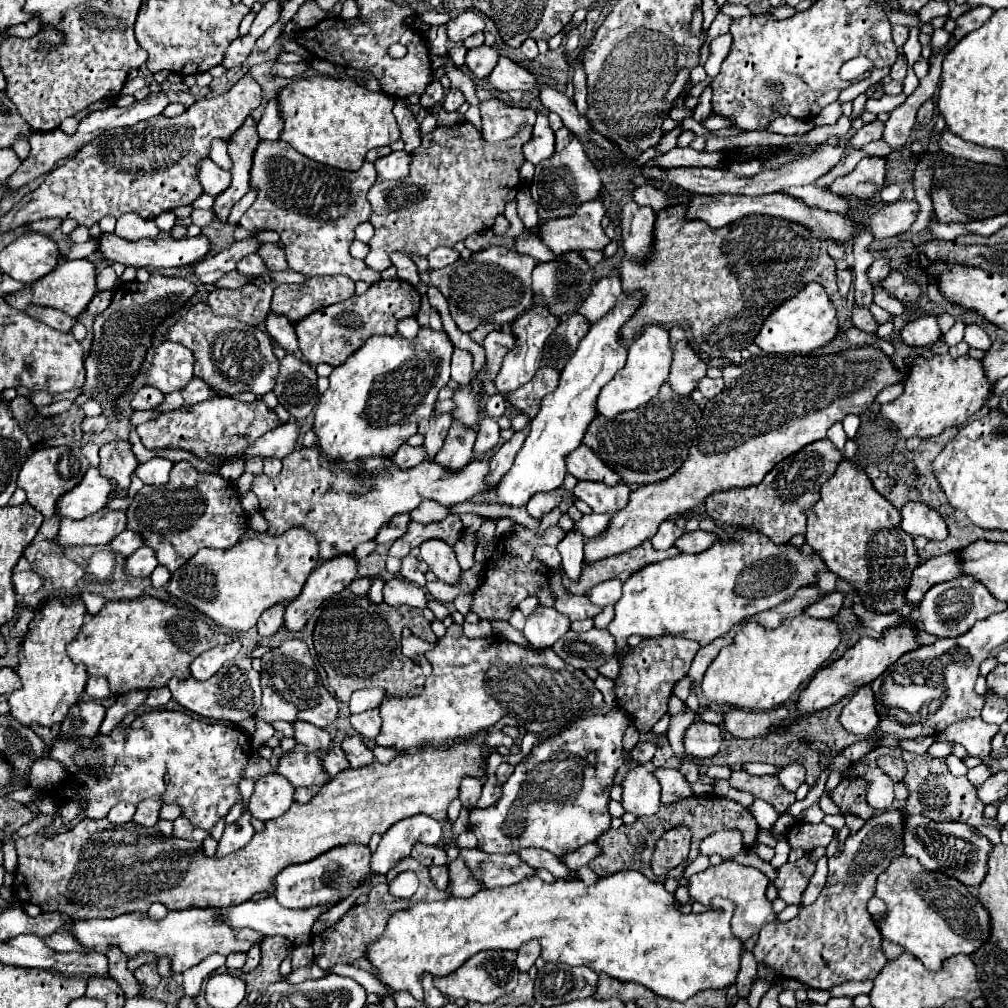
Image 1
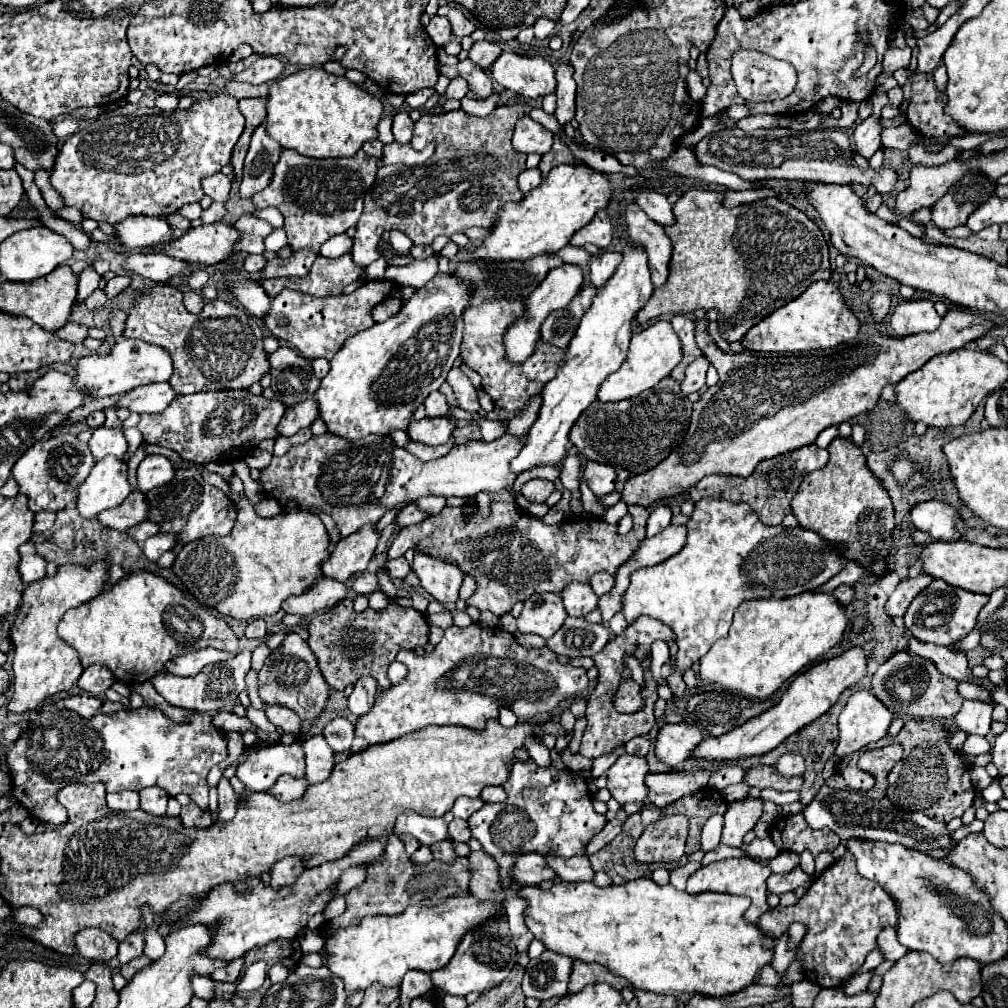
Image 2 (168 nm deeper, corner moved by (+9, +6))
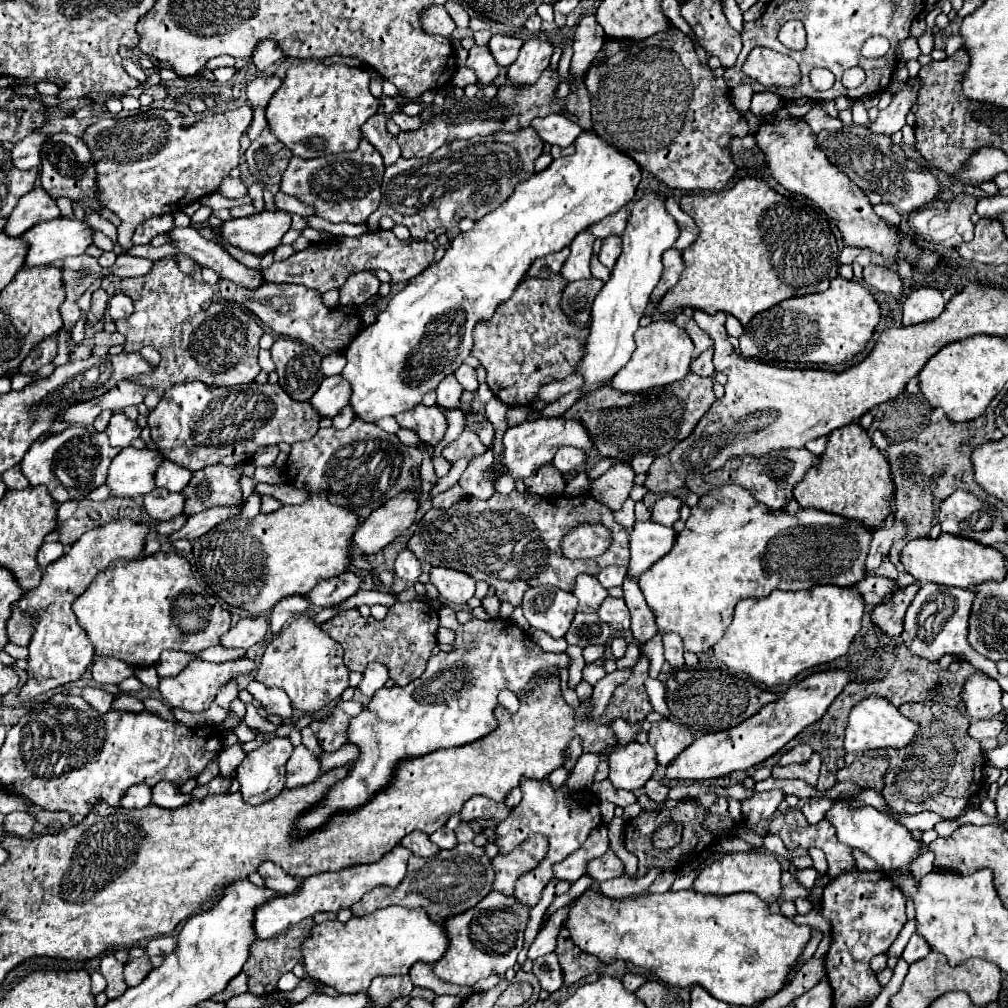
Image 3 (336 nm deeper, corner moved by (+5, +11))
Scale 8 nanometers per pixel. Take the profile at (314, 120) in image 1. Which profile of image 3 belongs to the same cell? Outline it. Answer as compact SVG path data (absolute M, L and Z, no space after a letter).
M304 61L286 71L286 79L266 107L270 131L292 155L314 159L330 153L358 149L360 127L378 111L378 99L370 93L370 73L362 67L342 63L324 65L322 61Z

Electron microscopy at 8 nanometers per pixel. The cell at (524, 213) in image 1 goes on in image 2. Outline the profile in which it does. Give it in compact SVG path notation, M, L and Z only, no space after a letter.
M538 168L524 170L524 172L518 176L518 186L520 186L520 190L522 190L524 196L526 196L530 190L534 190L540 182L542 182L542 178L540 178L540 170L538 170Z

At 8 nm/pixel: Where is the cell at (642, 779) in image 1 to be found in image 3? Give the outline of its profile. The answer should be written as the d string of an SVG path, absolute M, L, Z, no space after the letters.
M636 741L624 745L622 749L614 749L614 753L610 753L606 761L610 767L608 779L612 781L612 785L632 793L638 793L658 767L654 749L648 743L640 745Z

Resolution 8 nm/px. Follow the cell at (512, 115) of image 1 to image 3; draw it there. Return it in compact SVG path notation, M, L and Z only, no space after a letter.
M474 45L470 49L470 57L466 61L466 67L474 69L476 75L478 75L478 83L480 85L492 85L492 81L498 77L500 73L500 67L498 63L494 61L488 45Z

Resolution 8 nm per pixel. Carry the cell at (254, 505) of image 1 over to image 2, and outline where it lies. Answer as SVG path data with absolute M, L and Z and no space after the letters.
M240 496L236 502L238 518L236 518L236 538L234 536L206 536L186 544L172 564L174 574L182 580L186 590L204 606L216 608L220 614L250 620L268 614L276 614L282 602L290 596L298 596L308 590L320 572L322 558L328 556L328 534L322 520L316 514L298 512L298 510L282 510L274 518L260 518L254 512L252 502L246 496Z

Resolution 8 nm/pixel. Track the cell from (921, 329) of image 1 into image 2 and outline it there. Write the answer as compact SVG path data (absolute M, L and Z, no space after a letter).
M904 300L896 306L890 326L898 336L910 336L918 332L934 332L940 326L940 316L928 300Z

